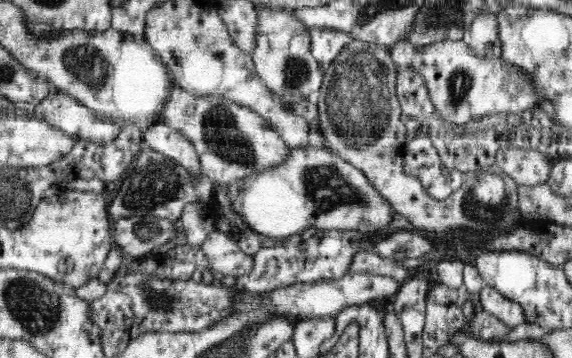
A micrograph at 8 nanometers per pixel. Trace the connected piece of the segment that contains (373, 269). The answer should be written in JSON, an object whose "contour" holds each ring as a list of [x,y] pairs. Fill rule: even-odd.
{"contour":[[[361,251],[353,256],[353,263],[349,265],[349,274],[365,273],[371,275],[383,275],[396,279],[401,285],[405,284],[413,273],[404,268],[399,262],[381,258],[370,251]]]}

